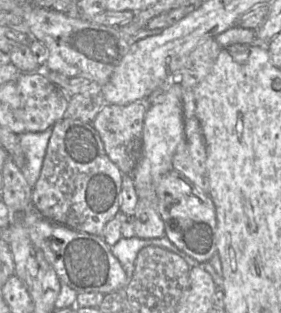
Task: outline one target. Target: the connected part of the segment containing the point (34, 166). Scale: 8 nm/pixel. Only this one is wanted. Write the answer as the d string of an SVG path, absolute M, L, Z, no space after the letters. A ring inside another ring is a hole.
M52 127L42 132L27 132L19 135L20 145L25 154L26 168L22 173L33 188L40 176Z

